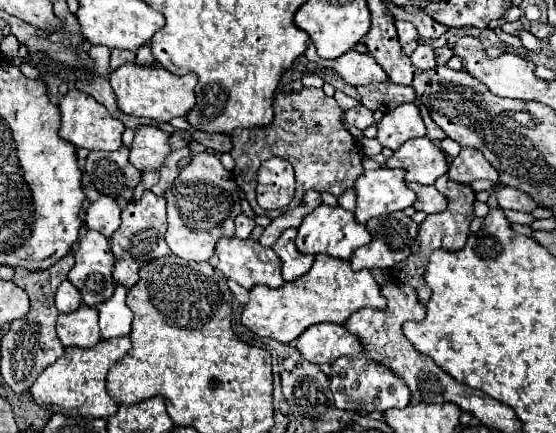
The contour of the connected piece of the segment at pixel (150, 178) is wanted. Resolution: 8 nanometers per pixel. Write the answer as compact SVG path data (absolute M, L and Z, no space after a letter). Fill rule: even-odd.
M143 172L143 174L141 174L141 182L137 184L133 198L135 198L135 200L141 198L141 196L143 196L143 190L149 190L153 184L157 184L157 180L159 180L159 172Z

